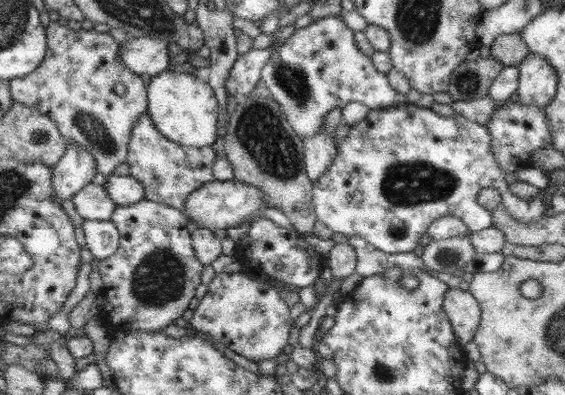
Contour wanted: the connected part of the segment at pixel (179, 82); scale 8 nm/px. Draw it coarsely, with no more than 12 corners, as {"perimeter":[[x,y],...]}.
{"perimeter":[[187,72],[151,77],[148,113],[182,147],[219,146],[214,89]]}

